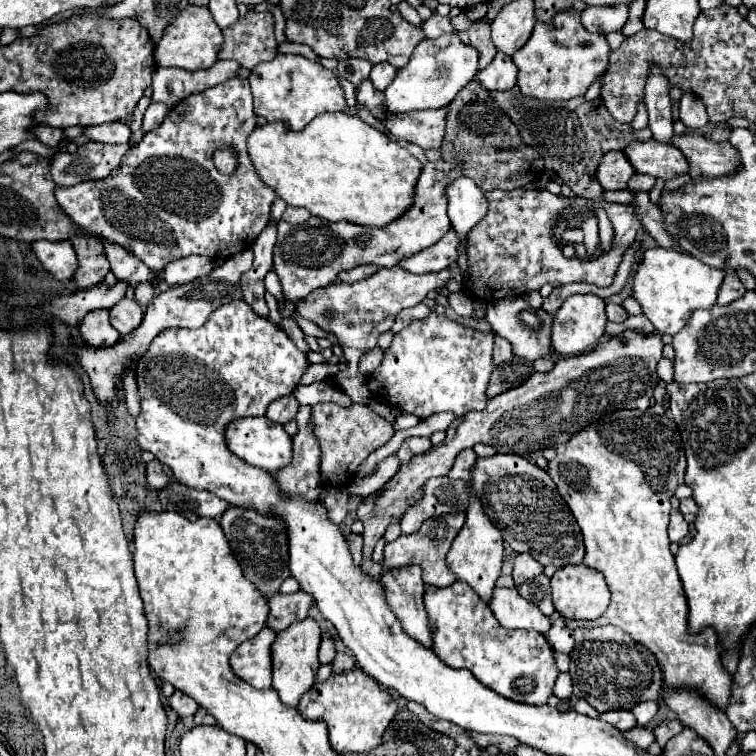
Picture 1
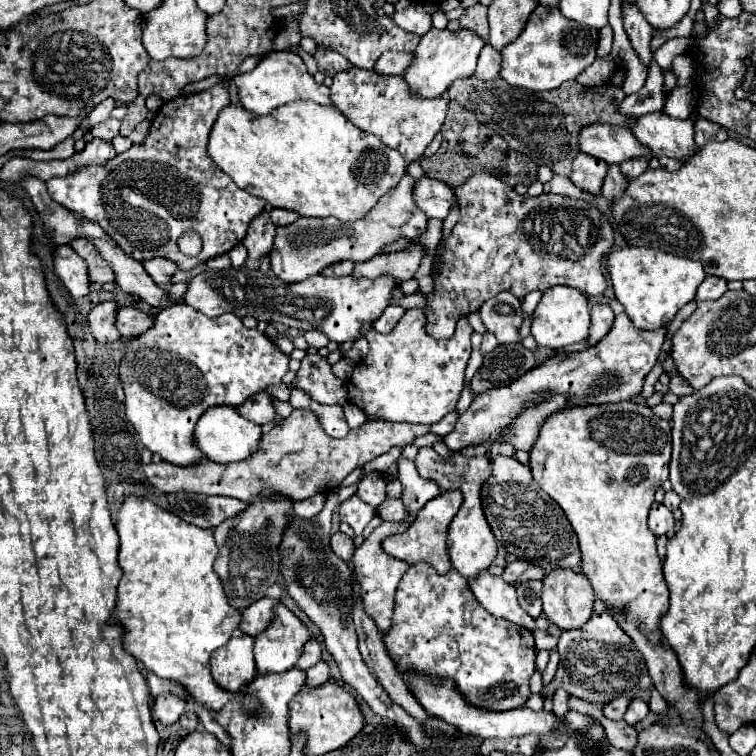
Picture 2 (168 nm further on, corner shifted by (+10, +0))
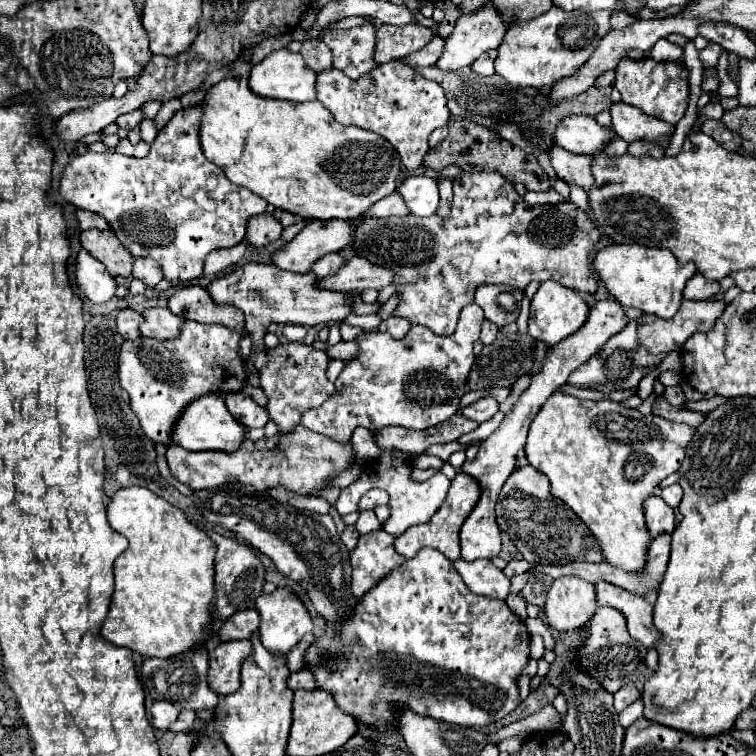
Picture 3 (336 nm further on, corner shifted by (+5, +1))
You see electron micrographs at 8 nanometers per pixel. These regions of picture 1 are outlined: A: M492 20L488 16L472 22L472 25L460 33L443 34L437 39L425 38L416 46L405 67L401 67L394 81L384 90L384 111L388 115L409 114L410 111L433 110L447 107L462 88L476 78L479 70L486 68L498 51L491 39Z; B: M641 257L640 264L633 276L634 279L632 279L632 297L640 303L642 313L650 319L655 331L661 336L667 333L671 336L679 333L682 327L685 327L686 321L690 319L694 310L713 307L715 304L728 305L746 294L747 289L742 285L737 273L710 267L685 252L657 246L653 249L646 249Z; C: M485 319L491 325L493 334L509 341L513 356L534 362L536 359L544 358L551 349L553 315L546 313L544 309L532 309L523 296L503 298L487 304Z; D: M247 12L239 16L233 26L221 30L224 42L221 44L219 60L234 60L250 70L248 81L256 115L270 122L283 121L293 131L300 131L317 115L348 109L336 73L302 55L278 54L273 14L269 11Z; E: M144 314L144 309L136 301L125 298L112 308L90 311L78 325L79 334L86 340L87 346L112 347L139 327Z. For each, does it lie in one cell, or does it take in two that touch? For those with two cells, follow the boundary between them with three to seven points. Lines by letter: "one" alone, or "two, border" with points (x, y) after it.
A: two, border (458, 33), (458, 36), (464, 42), (470, 44), (477, 51), (479, 69)
B: two, border (726, 272), (717, 291), (717, 303)
C: one
D: two, border (277, 54), (269, 60), (256, 64), (250, 70)
E: two, border (109, 308), (109, 321), (122, 336)

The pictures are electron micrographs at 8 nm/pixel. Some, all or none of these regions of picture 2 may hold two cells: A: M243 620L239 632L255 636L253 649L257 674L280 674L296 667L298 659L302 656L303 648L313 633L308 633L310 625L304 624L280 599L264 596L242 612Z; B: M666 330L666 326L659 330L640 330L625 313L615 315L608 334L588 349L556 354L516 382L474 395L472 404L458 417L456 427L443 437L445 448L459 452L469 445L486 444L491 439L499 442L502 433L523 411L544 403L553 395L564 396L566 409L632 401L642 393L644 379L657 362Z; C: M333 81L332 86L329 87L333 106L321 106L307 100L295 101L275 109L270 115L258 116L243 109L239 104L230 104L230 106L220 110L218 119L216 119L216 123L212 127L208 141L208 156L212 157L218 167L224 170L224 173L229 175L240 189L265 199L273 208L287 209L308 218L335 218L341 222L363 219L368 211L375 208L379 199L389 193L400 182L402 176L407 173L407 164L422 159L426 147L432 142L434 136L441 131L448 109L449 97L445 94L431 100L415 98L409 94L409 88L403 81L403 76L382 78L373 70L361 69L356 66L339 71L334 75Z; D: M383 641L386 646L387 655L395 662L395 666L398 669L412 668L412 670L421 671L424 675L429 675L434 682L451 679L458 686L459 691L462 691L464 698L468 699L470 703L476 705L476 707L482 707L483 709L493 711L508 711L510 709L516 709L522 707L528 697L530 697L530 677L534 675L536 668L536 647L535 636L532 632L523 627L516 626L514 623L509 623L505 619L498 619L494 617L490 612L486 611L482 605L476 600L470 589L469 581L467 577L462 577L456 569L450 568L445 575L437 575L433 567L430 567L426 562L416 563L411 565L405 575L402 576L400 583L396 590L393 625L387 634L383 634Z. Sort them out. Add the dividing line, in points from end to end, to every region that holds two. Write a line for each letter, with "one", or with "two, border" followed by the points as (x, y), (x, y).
A: two, border (280, 601), (275, 607), (274, 617), (270, 625), (266, 630), (262, 630), (255, 636)
B: one
C: two, border (332, 106), (335, 106), (356, 126), (375, 135), (391, 148), (395, 148), (407, 163)
D: one

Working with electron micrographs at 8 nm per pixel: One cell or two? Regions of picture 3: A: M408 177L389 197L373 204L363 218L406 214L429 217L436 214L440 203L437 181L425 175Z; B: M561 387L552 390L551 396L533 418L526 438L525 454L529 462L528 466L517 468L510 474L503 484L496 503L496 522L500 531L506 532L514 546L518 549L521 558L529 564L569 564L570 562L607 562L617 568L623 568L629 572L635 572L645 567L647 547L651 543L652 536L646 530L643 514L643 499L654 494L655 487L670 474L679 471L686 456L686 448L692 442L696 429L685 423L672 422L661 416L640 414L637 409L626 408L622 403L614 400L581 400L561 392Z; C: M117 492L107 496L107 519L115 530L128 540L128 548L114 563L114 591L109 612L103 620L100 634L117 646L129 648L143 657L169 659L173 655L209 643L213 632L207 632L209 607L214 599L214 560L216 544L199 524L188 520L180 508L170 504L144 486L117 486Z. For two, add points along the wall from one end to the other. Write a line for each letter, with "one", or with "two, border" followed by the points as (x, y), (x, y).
A: two, border (396, 190), (404, 202), (410, 213)
B: two, border (529, 465), (544, 475), (549, 482), (549, 491), (587, 526), (599, 544), (604, 560)
C: one

